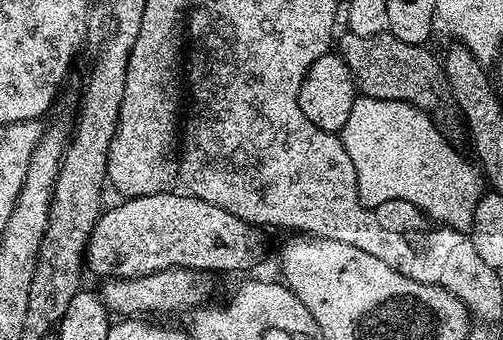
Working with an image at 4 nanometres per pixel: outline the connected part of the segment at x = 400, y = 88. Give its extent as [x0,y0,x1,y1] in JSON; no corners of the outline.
[338,32,462,136]

